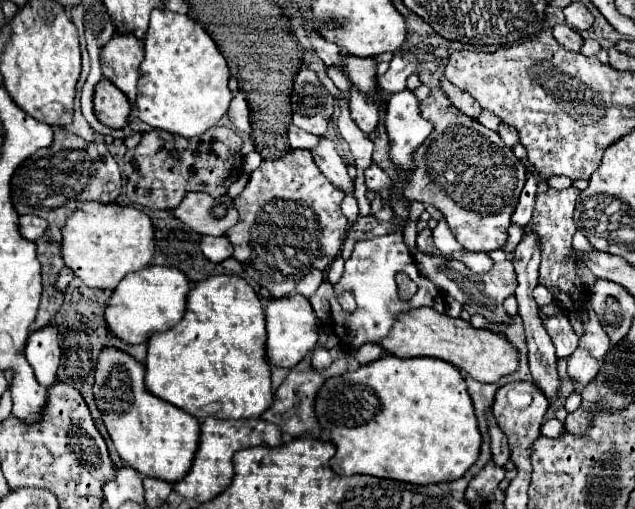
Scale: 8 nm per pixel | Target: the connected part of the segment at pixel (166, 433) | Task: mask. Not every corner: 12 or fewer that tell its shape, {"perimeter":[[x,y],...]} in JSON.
{"perimeter":[[104,348],[94,398],[144,476],[186,476],[200,420],[144,390],[144,364]]}

